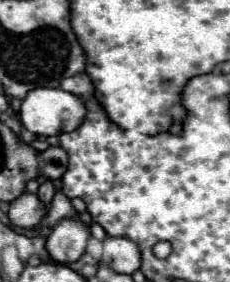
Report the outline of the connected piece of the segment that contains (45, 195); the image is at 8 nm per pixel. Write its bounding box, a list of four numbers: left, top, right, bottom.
[37,181,55,205]

